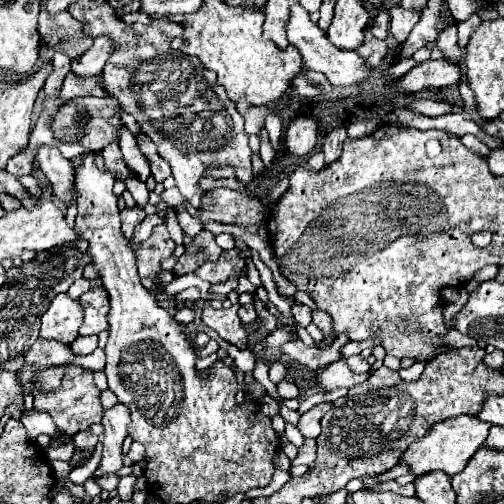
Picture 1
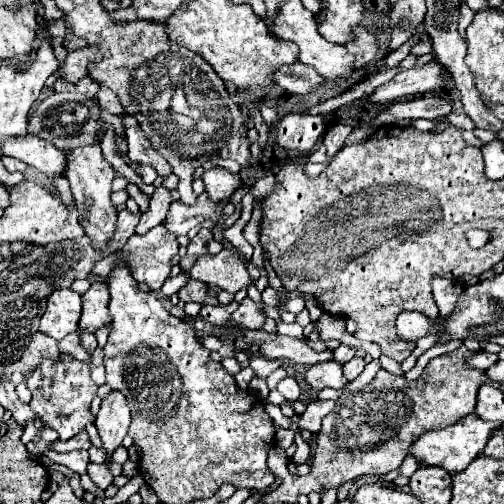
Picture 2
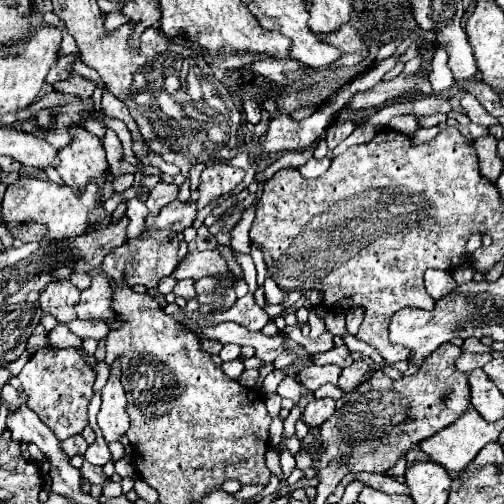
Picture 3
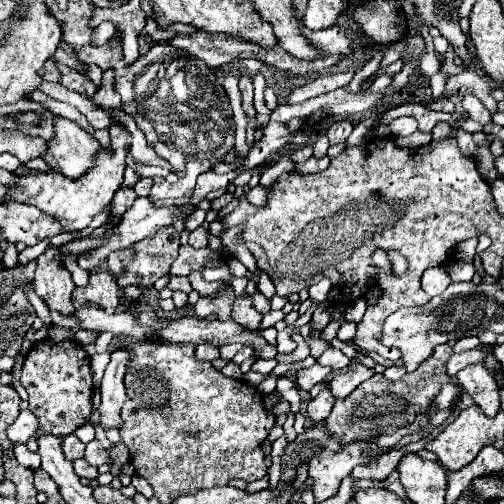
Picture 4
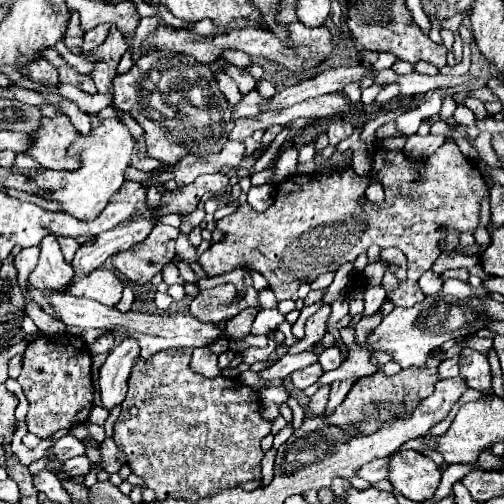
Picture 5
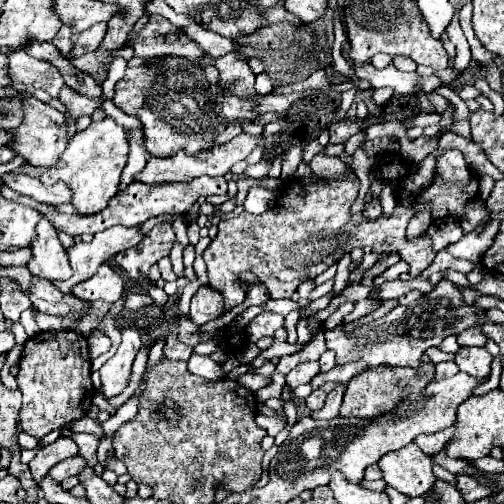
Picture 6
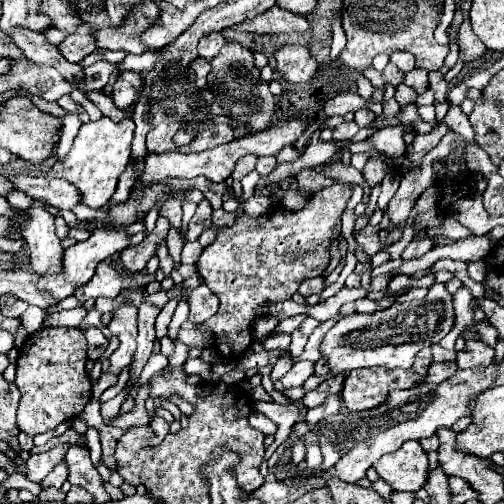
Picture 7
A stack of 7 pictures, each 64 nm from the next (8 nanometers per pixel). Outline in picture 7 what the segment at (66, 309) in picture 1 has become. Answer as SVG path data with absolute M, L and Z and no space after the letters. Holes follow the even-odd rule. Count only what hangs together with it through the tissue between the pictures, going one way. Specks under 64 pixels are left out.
M32 198L28 210L28 224L24 224L24 242L28 248L28 262L36 274L60 272L62 246L54 232L54 216L48 212L44 200Z

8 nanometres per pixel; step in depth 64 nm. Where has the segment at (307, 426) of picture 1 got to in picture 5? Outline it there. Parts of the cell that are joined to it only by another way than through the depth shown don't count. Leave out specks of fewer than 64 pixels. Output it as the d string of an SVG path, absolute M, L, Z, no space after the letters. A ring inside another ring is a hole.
M330 386L318 388L318 392L310 398L310 404L308 404L312 414L316 414L316 416L324 414L324 408L326 408L326 402L328 402L328 394L330 394Z

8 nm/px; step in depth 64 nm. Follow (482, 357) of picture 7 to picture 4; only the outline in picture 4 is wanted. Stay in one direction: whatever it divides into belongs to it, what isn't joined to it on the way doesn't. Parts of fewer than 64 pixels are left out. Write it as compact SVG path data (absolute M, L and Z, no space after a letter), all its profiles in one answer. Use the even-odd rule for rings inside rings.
M470 364L462 368L456 376L458 384L474 398L474 404L482 408L486 416L494 416L500 408L500 396L498 396L498 386L488 372L486 364Z

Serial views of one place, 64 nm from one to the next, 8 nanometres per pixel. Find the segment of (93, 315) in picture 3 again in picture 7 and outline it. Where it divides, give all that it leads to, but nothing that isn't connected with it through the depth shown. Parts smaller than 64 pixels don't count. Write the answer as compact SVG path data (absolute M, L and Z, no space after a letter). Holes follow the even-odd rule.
M100 262L92 280L88 284L84 284L82 288L78 288L74 292L74 296L80 302L86 302L88 298L100 298L100 296L116 298L120 294L120 290L122 290L120 274L108 262Z

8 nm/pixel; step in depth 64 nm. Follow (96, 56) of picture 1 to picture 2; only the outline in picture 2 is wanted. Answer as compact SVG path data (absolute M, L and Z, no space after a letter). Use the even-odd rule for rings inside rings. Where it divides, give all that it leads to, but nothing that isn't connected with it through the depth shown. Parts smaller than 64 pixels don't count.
M80 48L80 50L74 50L74 52L68 52L62 68L58 68L58 78L64 78L68 82L76 82L80 80L82 76L88 74L86 70L86 64L90 58L96 60L96 56L100 56L94 48Z

